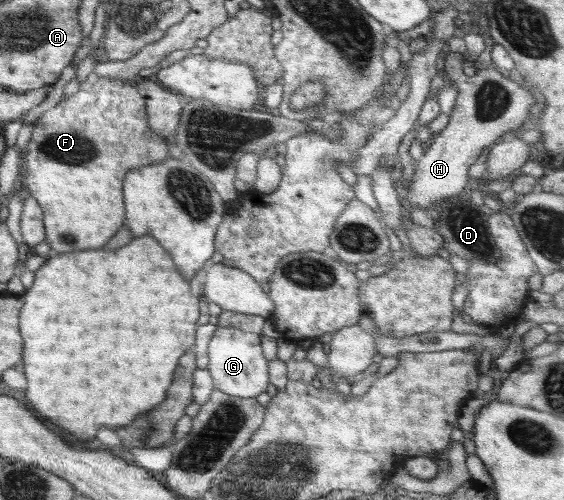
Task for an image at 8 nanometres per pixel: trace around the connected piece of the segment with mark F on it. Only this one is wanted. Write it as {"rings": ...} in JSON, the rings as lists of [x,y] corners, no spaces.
{"rings":[[[92,72],[83,82],[80,82],[80,89],[78,92],[66,95],[54,107],[45,111],[45,113],[35,122],[32,129],[32,137],[30,143],[25,151],[26,154],[26,173],[21,177],[21,182],[30,192],[30,195],[38,202],[38,205],[43,211],[43,224],[45,225],[45,242],[50,246],[52,254],[68,254],[71,252],[80,252],[83,250],[99,249],[104,246],[104,243],[124,225],[125,208],[122,201],[120,201],[120,193],[122,193],[122,181],[128,169],[136,167],[142,169],[148,167],[150,164],[159,164],[161,161],[170,158],[169,145],[165,138],[153,133],[148,128],[147,111],[145,110],[145,99],[139,94],[135,82],[128,82],[124,80],[100,77]]]}

